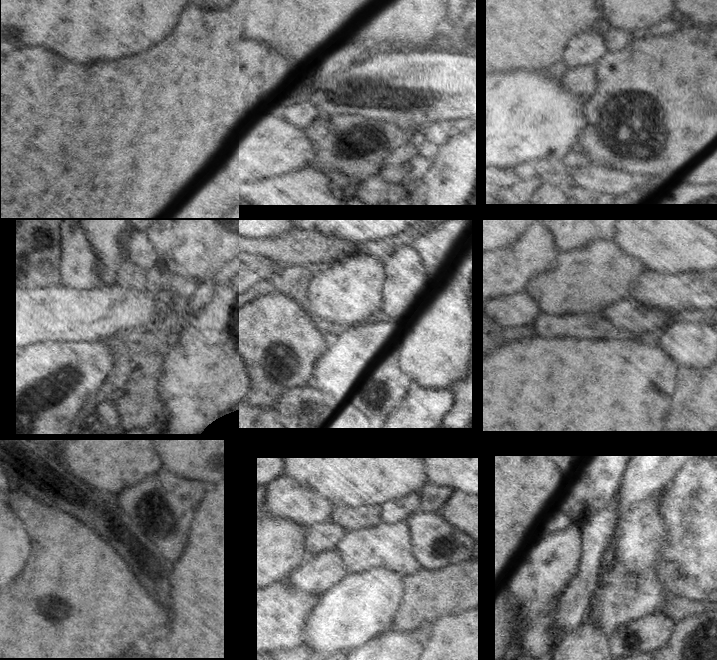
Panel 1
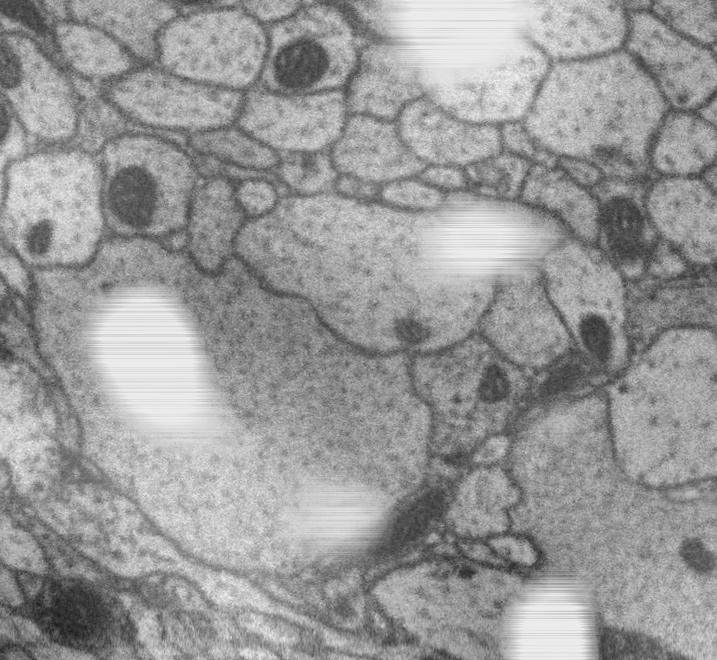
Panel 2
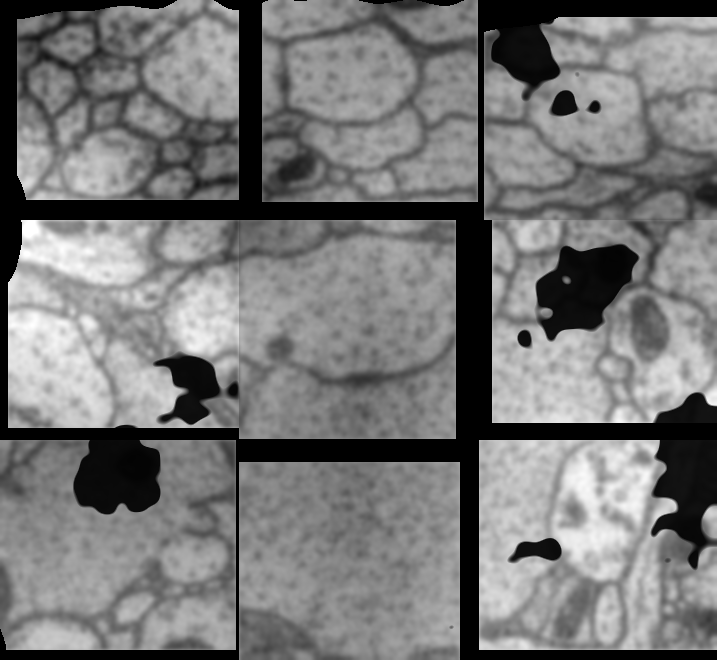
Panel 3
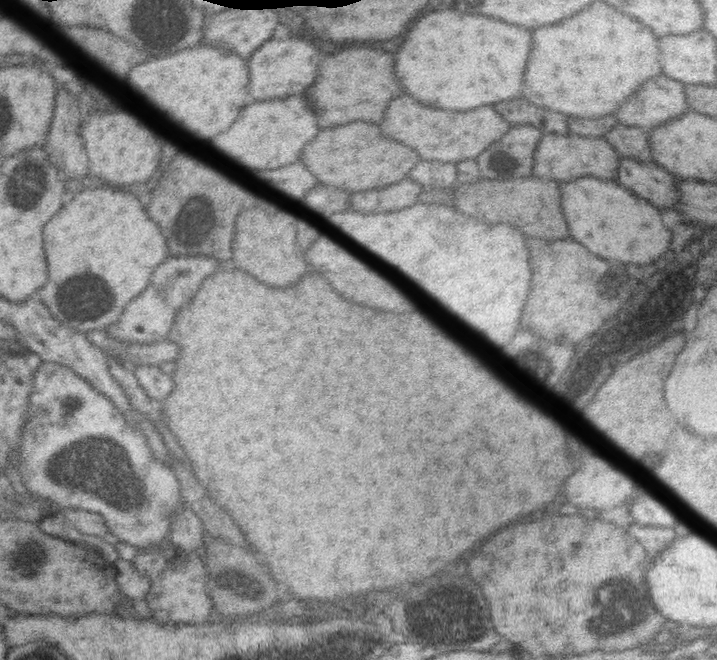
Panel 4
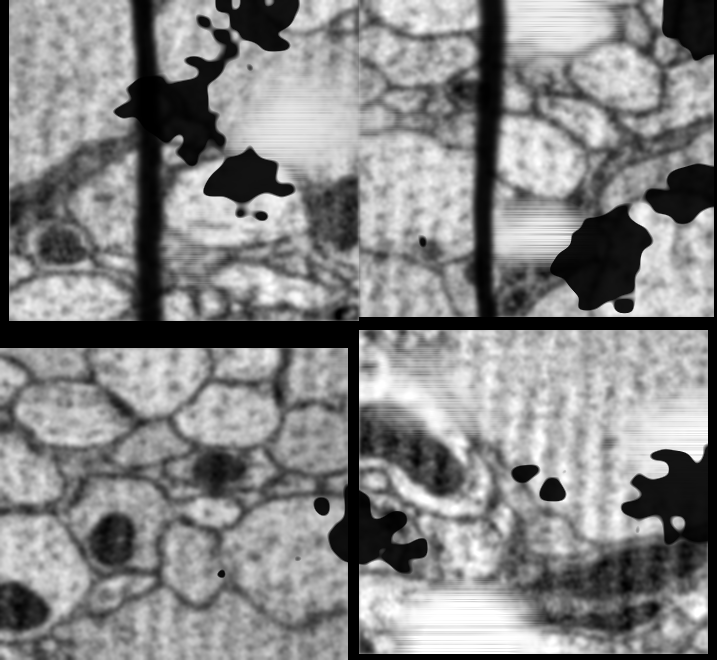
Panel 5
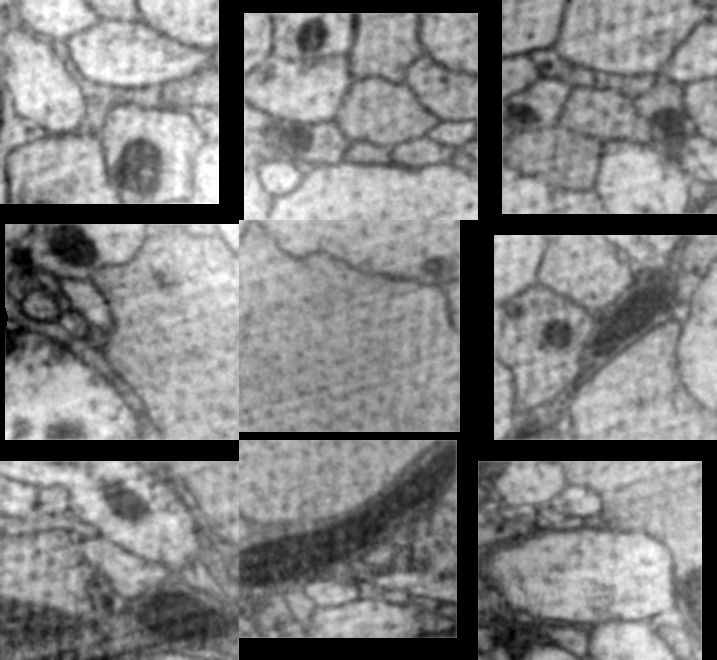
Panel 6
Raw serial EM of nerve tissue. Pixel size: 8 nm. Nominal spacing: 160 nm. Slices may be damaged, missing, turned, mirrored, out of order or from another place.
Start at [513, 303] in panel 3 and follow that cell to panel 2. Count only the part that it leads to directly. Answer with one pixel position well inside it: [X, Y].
[215, 217]

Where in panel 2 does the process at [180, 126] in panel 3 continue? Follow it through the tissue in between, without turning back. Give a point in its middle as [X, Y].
[686, 145]

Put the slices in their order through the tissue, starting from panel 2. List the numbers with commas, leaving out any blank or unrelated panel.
2, 6, 5, 4, 1, 3

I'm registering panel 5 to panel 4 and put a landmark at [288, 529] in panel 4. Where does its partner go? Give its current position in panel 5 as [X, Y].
[585, 488]

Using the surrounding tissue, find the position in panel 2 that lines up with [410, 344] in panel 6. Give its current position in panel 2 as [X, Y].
[377, 404]

